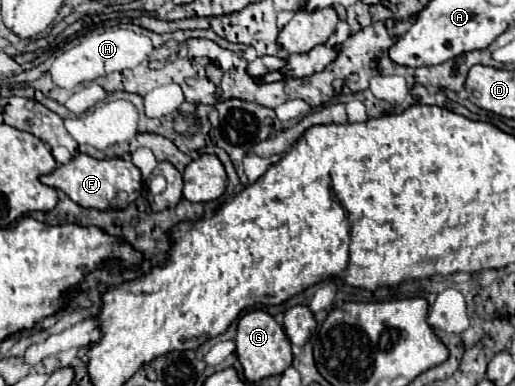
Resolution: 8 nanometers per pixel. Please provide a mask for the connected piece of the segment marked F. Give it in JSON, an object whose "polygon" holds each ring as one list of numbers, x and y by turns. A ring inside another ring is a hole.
{"polygon":[[78,155,70,163,56,167,52,173,42,175,40,181,44,185,50,185,54,189,64,191,74,203,82,207,92,209,108,209,108,207,126,207,130,201,134,201,142,191,142,175,140,169,122,157,114,159,94,159,90,155],[118,193,126,193,126,199,118,199]]}

